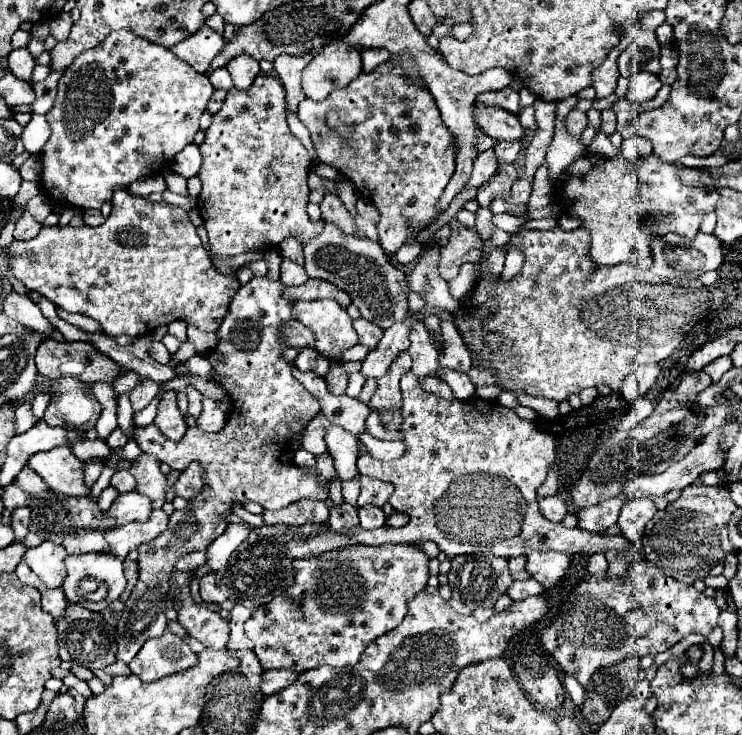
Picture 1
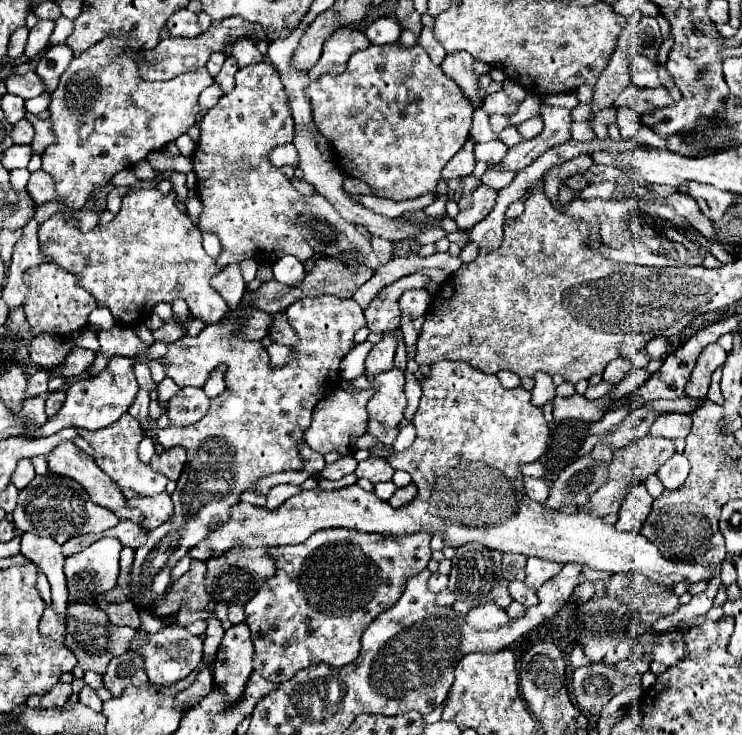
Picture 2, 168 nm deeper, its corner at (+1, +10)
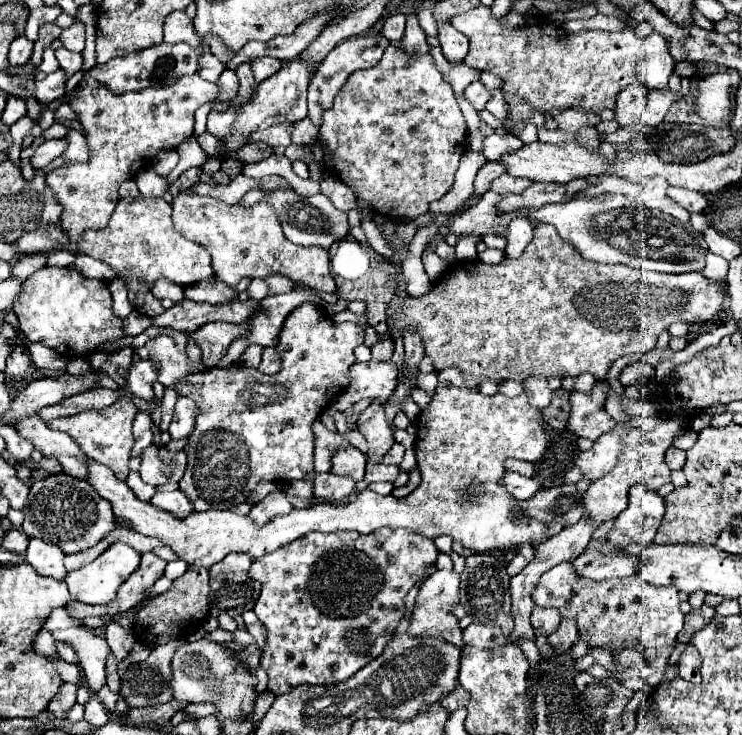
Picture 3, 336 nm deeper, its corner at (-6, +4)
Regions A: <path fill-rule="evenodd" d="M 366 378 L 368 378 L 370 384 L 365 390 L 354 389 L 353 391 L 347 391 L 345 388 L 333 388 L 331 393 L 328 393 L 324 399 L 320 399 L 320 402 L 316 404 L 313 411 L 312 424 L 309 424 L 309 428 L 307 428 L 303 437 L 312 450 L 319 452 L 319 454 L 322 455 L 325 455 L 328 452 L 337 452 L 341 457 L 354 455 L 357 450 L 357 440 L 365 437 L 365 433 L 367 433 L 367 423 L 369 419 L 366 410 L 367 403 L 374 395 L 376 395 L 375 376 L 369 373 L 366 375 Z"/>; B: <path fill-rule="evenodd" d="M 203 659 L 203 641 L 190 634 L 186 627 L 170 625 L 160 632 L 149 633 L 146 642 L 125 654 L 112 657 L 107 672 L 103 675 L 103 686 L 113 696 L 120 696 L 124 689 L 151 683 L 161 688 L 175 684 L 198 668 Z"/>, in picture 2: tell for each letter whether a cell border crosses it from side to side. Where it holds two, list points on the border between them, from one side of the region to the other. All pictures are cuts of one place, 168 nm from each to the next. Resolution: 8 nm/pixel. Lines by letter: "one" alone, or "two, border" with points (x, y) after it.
A: one
B: two, border (130, 651), (134, 651), (140, 657), (142, 667), (149, 682)

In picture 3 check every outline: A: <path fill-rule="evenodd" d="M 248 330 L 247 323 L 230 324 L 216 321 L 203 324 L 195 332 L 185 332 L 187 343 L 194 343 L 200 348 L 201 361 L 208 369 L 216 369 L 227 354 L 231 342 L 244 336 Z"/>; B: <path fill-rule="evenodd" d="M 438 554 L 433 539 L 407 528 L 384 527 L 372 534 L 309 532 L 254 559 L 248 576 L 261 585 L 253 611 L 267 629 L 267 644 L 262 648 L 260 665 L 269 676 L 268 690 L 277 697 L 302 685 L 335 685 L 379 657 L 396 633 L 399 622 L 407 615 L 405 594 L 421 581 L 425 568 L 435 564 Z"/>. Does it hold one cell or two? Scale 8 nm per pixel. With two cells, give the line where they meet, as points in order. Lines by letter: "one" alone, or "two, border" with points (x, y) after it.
A: one
B: one

